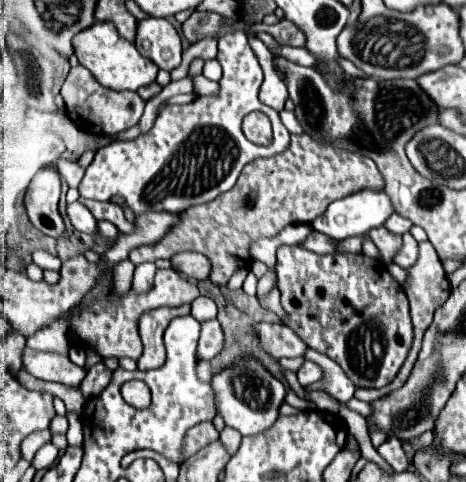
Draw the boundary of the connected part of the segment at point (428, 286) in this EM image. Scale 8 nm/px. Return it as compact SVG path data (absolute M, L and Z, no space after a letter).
M422 242L420 244L420 258L418 262L408 270L410 278L408 278L408 284L406 284L406 296L408 296L408 302L410 302L410 316L412 316L412 324L414 324L414 340L412 340L412 346L408 350L408 358L404 360L404 366L400 368L396 380L392 380L392 384L388 386L402 386L408 376L410 376L410 370L412 370L412 364L416 362L416 356L420 352L420 342L422 342L422 336L426 332L426 328L430 326L432 322L432 316L434 316L434 310L438 306L442 306L446 302L446 298L450 296L450 284L448 284L448 278L446 278L446 272L442 268L442 262L434 250L434 246L430 242Z

